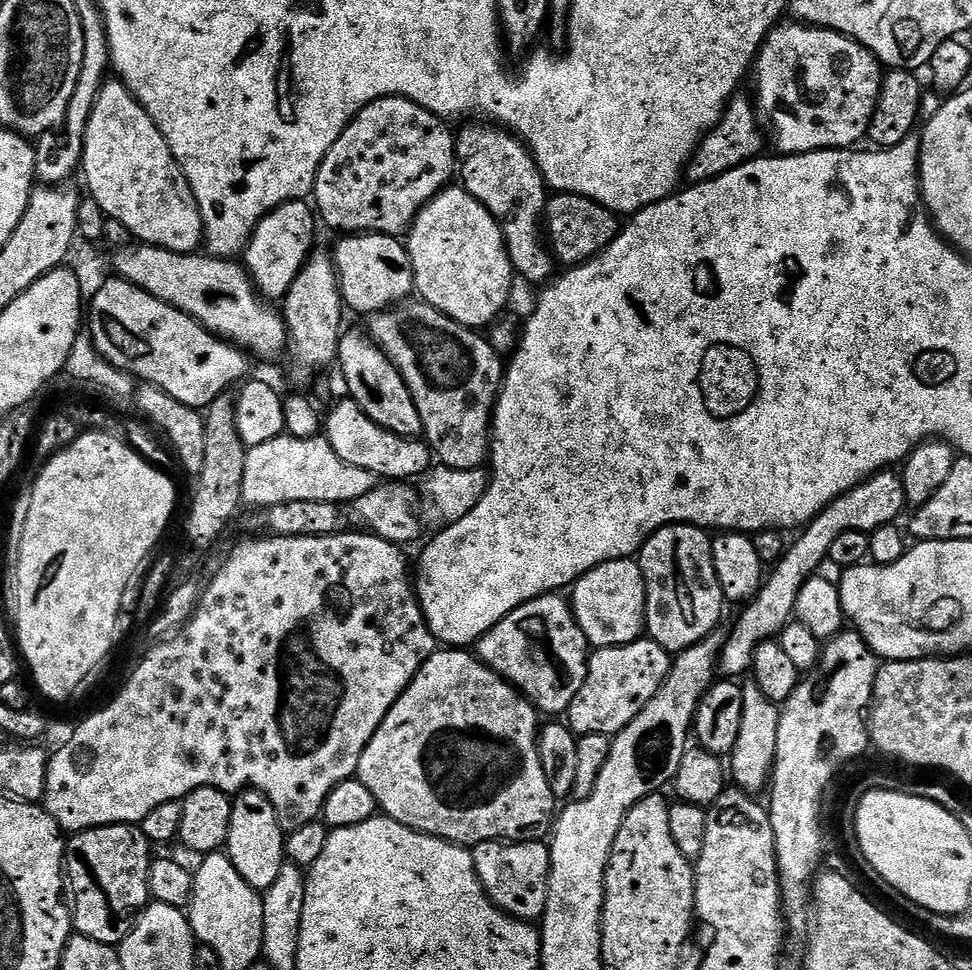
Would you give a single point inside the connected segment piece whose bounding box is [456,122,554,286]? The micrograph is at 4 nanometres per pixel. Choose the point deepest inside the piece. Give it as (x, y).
(496, 167)

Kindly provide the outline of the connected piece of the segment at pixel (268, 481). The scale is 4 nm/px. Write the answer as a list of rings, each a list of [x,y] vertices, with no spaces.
[[[287,434],[248,449],[246,470],[242,474],[242,500],[245,505],[260,504],[261,509],[282,502],[322,502],[347,505],[376,487],[378,477],[370,470],[342,462],[323,435]]]

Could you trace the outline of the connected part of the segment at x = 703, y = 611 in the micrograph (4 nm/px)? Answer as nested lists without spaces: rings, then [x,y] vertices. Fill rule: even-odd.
[[[667,524],[665,528],[653,532],[638,553],[638,563],[646,586],[646,632],[651,640],[658,642],[658,646],[662,646],[669,654],[682,653],[717,631],[719,624],[716,623],[724,612],[726,601],[714,570],[712,542],[713,537],[695,524]]]

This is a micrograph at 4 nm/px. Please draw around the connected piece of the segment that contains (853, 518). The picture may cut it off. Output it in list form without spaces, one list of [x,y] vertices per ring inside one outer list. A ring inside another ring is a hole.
[[[885,470],[877,472],[875,476],[869,480],[864,480],[857,486],[851,488],[846,494],[842,494],[836,500],[832,500],[824,507],[815,518],[804,525],[800,536],[796,541],[789,543],[784,549],[784,555],[780,557],[778,563],[767,573],[766,579],[760,586],[760,591],[743,605],[744,613],[736,620],[736,625],[732,628],[732,633],[727,633],[724,641],[724,649],[720,652],[718,668],[725,677],[740,678],[743,672],[747,673],[752,667],[752,659],[756,653],[756,647],[764,644],[767,640],[779,637],[786,625],[793,623],[796,614],[796,603],[798,602],[798,594],[802,594],[802,586],[806,586],[806,582],[812,576],[817,575],[821,571],[820,563],[828,560],[828,551],[834,542],[834,538],[838,538],[838,534],[846,534],[846,530],[858,530],[859,532],[872,532],[884,527],[887,524],[896,524],[900,519],[899,516],[906,512],[906,501],[904,499],[904,482],[899,475],[895,476],[895,471]]]

